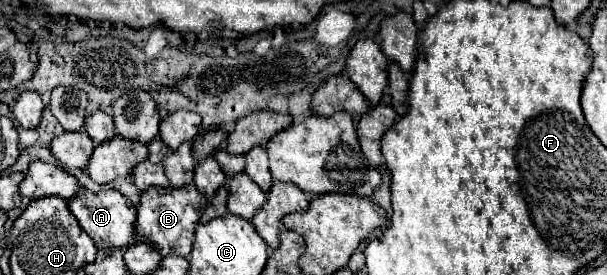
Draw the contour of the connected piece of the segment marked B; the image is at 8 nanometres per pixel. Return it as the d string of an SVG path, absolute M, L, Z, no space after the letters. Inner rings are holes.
M194 182L182 188L148 188L140 194L140 206L136 210L136 232L146 238L162 256L178 254L188 258L194 240L194 224L200 220L202 204L206 206L206 198L202 202L202 194L196 190Z

